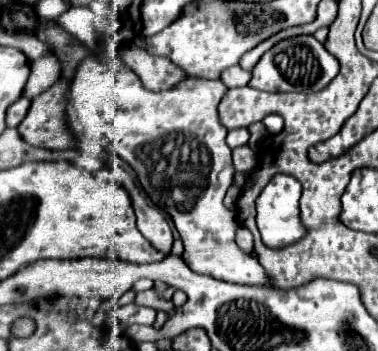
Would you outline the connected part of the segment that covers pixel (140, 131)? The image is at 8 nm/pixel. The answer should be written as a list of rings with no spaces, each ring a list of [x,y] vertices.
[[[88,56],[80,62],[70,86],[72,128],[78,138],[94,138],[104,150],[118,154],[134,168],[150,200],[158,208],[168,212],[174,220],[174,226],[184,242],[182,258],[192,272],[206,274],[224,282],[266,286],[268,276],[260,262],[242,248],[238,248],[238,244],[234,242],[238,224],[232,220],[232,212],[222,204],[234,176],[232,156],[226,144],[228,130],[218,118],[218,104],[224,98],[226,90],[228,88],[222,80],[186,78],[184,82],[180,82],[180,86],[174,86],[172,90],[150,92],[142,86],[140,78],[128,66],[114,70],[106,62],[102,62],[102,58]]]

